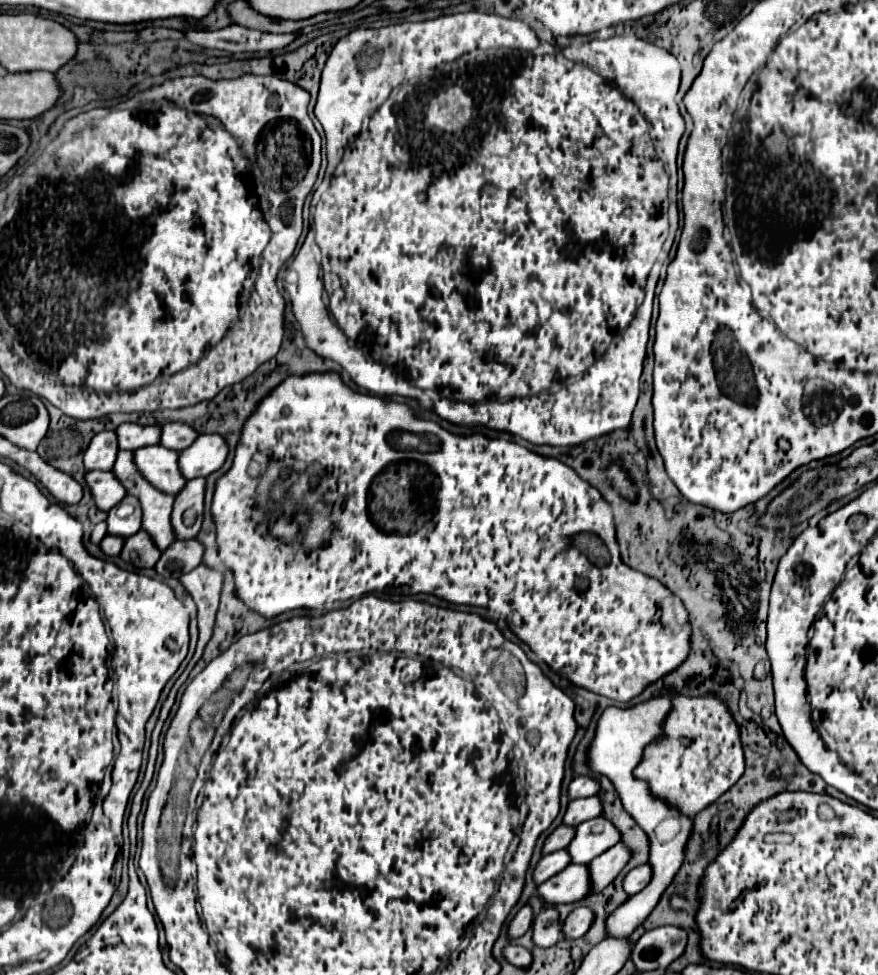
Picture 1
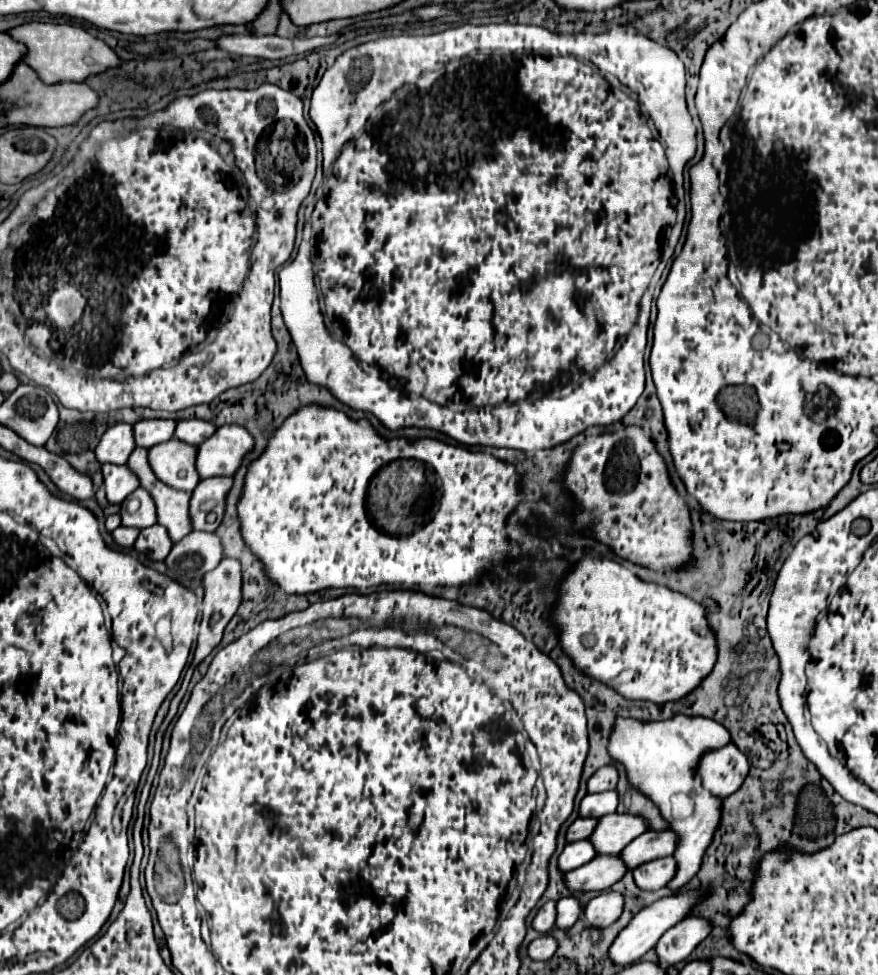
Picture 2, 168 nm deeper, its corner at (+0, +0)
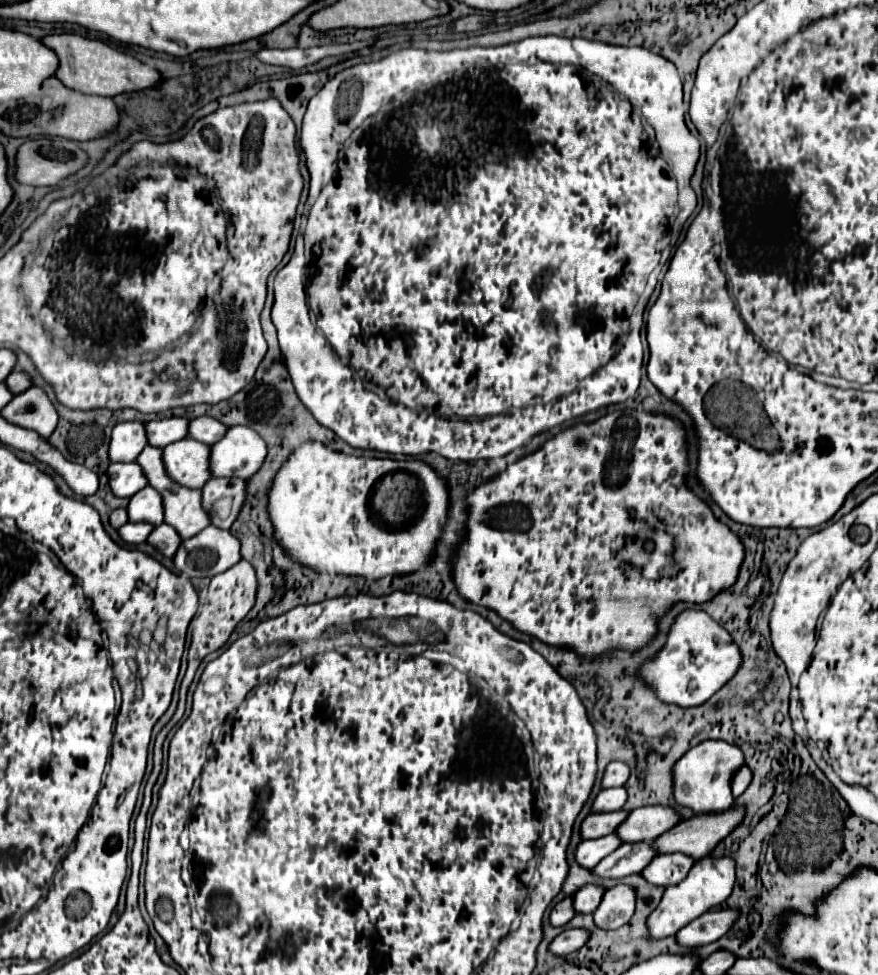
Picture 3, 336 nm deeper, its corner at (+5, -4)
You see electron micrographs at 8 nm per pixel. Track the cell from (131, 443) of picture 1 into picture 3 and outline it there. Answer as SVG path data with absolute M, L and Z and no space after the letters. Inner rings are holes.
M165 418L165 420L153 420L145 424L147 442L149 446L163 448L171 442L177 442L187 436L187 418Z

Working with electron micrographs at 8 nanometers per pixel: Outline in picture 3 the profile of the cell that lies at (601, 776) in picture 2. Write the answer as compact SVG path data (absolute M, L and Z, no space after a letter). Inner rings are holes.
M611 762L601 780L601 788L611 788L611 786L623 786L629 778L629 766L623 762Z

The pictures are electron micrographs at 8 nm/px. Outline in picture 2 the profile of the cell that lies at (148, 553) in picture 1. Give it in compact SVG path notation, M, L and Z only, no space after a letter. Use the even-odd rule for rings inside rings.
M154 524L150 528L144 528L134 544L134 548L146 556L150 556L152 560L164 560L170 552L170 548L174 546L174 542L168 538L168 532L164 530L164 526Z

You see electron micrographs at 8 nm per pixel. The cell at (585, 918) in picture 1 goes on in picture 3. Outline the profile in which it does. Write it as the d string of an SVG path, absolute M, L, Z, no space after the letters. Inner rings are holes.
M617 884L603 894L601 904L593 912L593 920L597 928L617 930L627 924L635 910L635 892L625 884Z

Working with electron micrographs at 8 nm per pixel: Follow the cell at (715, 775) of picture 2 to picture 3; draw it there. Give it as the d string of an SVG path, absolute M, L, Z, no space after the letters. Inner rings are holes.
M741 766L741 768L733 774L733 778L731 778L733 796L735 796L735 798L741 796L741 794L745 792L745 788L749 786L749 782L751 782L751 770L749 770L747 766Z

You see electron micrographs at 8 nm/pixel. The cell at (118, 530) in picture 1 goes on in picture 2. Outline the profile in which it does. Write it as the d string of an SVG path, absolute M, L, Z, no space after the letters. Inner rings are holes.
M137 488L127 499L137 499L140 506L134 514L130 514L126 508L122 508L120 516L122 516L122 526L132 526L132 528L148 528L152 524L156 524L156 504L152 502L152 496L148 494L148 490Z

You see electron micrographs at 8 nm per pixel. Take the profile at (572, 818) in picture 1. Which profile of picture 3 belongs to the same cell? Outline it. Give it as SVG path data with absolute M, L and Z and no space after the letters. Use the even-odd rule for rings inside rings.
M607 788L607 790L601 790L597 794L597 798L593 800L591 812L617 812L617 810L623 808L625 800L627 800L625 788Z

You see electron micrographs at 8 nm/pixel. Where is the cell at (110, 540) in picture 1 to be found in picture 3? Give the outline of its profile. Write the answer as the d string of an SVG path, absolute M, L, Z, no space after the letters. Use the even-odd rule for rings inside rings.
M127 522L125 526L121 526L119 528L119 536L121 536L121 540L123 542L127 542L127 544L141 544L141 542L145 542L147 540L147 534L151 532L153 528L151 526L147 526L147 524L131 524L131 522Z

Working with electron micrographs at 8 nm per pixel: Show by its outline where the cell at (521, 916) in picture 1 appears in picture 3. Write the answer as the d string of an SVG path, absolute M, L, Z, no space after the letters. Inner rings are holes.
M567 896L567 898L563 898L561 902L557 902L557 904L553 906L553 910L551 910L551 914L549 914L551 926L565 926L565 924L575 916L571 902L573 902L573 898Z

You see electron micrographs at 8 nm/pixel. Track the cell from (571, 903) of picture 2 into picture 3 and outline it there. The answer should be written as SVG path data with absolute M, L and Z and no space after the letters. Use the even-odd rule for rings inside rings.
M583 886L575 896L573 896L573 910L575 914L593 914L595 906L599 906L603 896L603 888L599 886Z

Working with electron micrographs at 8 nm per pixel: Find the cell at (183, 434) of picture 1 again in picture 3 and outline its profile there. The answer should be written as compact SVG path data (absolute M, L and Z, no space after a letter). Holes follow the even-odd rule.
M201 416L195 420L189 420L189 436L203 442L203 444L215 444L223 434L227 432L227 426L223 426L219 420L211 416Z

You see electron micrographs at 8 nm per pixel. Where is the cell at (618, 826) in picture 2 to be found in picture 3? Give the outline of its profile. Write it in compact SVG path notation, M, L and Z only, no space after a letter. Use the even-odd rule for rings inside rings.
M647 806L631 810L629 816L615 828L615 836L625 842L651 842L679 822L675 810L663 806Z

